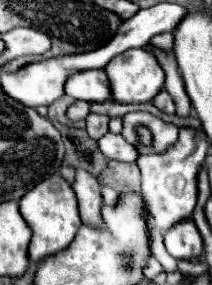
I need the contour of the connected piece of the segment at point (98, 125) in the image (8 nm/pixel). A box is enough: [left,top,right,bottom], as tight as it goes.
[86,114,108,140]

